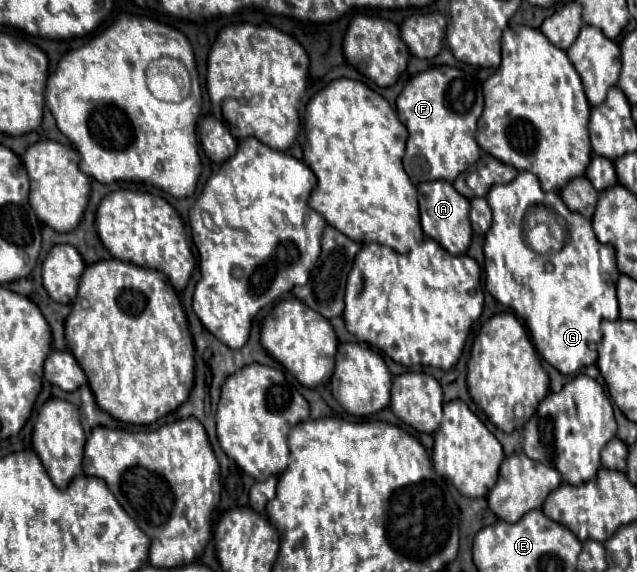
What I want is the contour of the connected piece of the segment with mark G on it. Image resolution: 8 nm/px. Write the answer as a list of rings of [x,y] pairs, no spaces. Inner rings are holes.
[[[520,171],[518,177],[506,185],[494,185],[486,199],[488,199],[488,205],[494,215],[494,223],[492,223],[490,231],[486,233],[486,243],[484,243],[484,255],[486,255],[484,271],[486,271],[488,293],[502,305],[510,307],[524,321],[538,353],[560,373],[572,375],[578,369],[596,363],[596,355],[598,355],[596,347],[600,341],[600,323],[604,319],[608,319],[608,321],[618,319],[616,281],[618,281],[620,273],[614,265],[614,249],[610,245],[602,245],[596,239],[590,221],[586,217],[582,217],[580,213],[570,211],[558,193],[542,191],[538,177],[534,177],[534,173],[530,173],[530,171]],[[530,205],[548,205],[566,219],[570,235],[558,253],[538,255],[528,247],[524,233],[522,233],[522,217]]]

